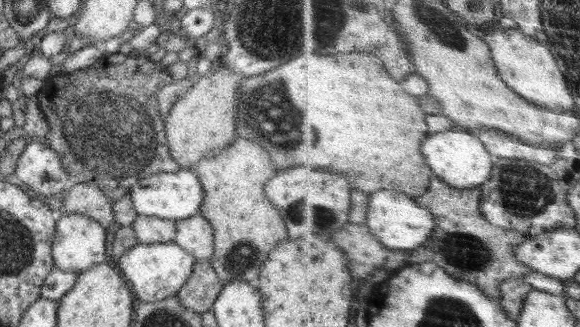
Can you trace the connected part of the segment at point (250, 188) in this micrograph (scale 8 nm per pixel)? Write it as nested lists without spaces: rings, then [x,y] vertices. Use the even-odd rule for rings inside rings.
[[[234,138],[227,147],[213,157],[205,157],[191,169],[204,188],[204,197],[199,213],[215,229],[214,257],[209,264],[218,277],[226,283],[238,279],[258,287],[261,263],[267,253],[287,239],[287,229],[279,210],[269,203],[263,191],[265,181],[275,175],[275,167],[269,161],[269,153],[263,147]]]

